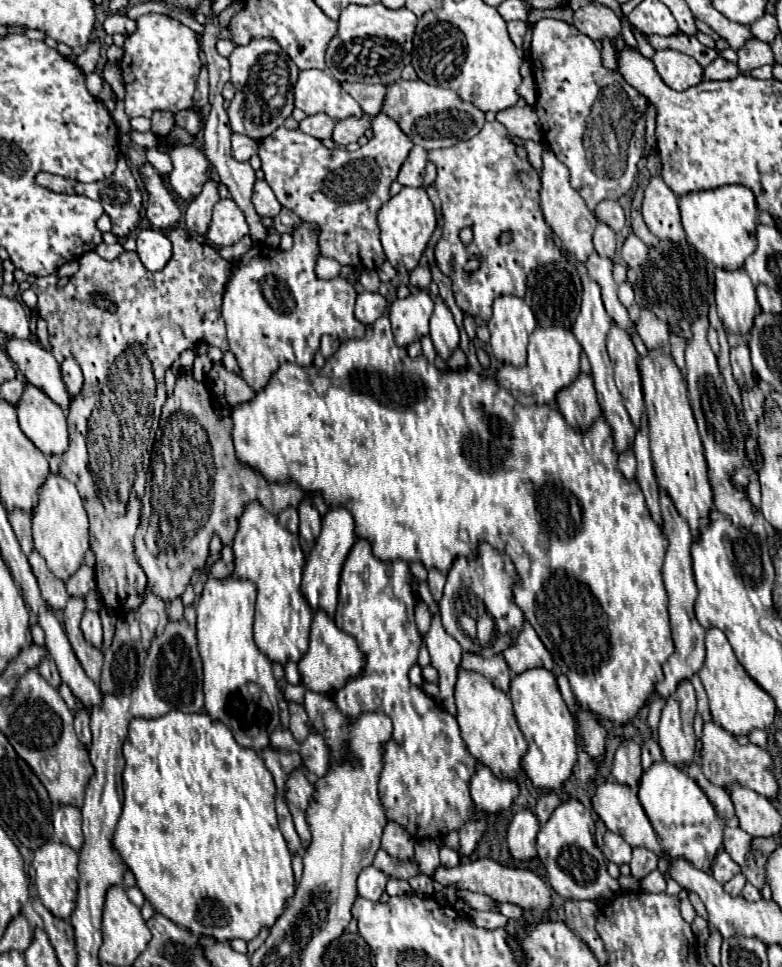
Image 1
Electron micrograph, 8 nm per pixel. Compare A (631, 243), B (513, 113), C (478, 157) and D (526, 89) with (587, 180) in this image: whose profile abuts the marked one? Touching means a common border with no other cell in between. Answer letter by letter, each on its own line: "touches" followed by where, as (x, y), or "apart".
A: apart
B: touches (539, 122)
C: apart
D: touches (536, 90)

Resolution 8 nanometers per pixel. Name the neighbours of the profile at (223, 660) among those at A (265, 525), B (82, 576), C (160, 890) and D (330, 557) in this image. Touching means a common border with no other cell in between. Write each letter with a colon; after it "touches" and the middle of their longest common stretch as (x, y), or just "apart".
A: touches (254, 615)
B: apart
C: touches (231, 733)
D: apart

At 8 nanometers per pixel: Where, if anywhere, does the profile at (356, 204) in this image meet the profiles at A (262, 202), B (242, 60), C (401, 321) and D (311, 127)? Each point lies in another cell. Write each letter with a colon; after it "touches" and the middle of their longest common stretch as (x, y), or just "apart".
A: touches (273, 193)
B: touches (271, 133)
C: apart
D: touches (310, 135)

